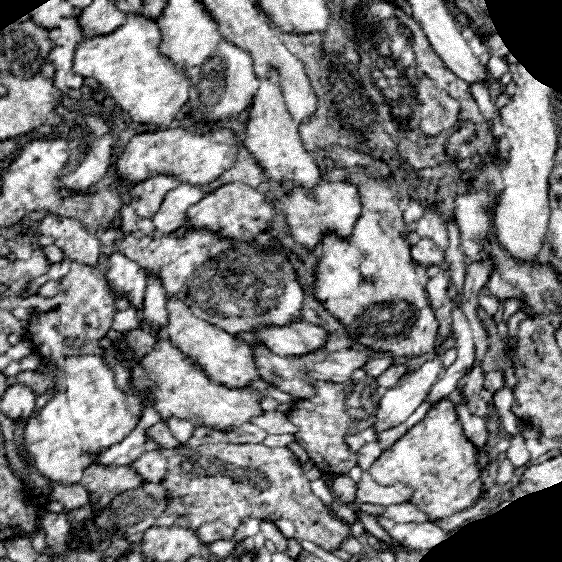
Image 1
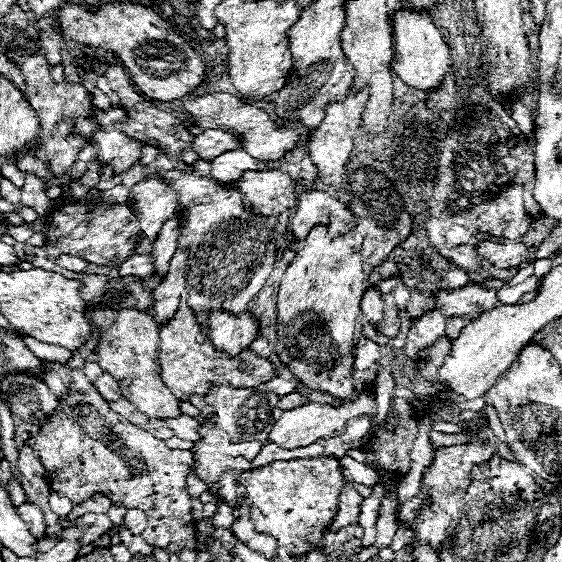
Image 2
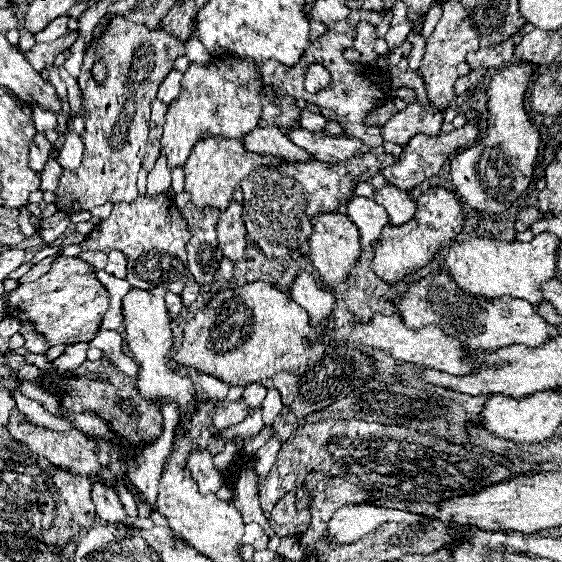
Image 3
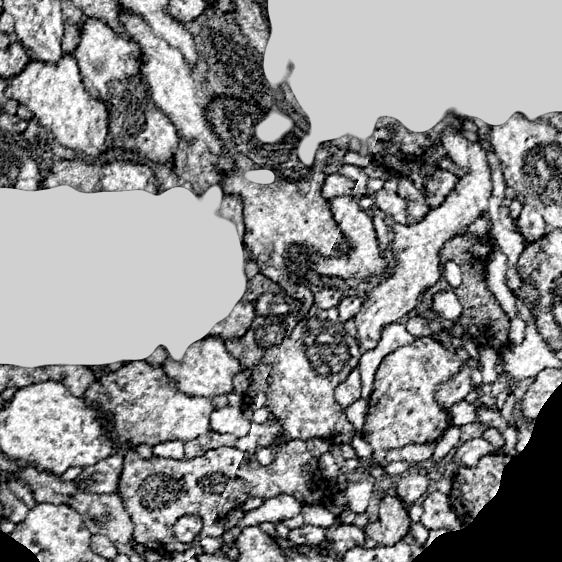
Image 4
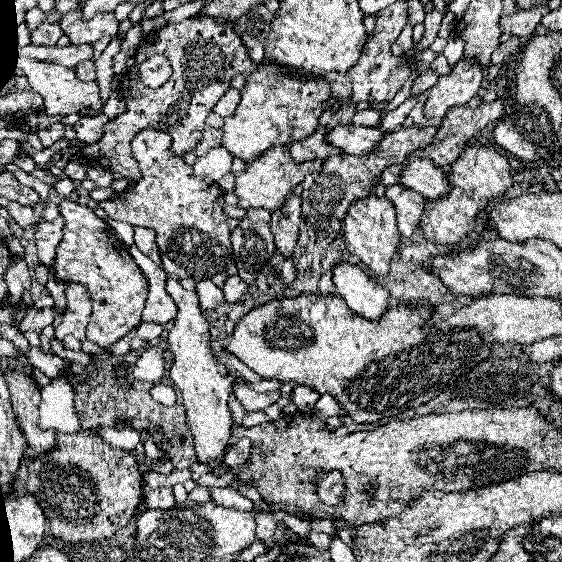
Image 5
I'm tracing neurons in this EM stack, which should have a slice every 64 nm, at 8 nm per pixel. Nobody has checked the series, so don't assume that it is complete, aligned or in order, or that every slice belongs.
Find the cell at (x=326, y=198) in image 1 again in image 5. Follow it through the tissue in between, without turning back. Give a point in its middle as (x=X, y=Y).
(x=357, y=290)

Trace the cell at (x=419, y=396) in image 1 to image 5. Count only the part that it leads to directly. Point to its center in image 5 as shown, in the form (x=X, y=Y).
(x=205, y=383)

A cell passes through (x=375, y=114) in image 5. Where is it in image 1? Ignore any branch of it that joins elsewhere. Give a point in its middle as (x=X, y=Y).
(x=128, y=318)

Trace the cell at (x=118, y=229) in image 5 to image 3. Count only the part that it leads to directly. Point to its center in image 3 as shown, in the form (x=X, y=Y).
(x=99, y=261)

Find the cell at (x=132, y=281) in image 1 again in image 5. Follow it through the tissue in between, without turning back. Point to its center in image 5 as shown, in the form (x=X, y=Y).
(x=356, y=141)

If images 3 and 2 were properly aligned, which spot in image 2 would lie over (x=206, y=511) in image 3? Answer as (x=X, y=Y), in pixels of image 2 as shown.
(x=470, y=351)

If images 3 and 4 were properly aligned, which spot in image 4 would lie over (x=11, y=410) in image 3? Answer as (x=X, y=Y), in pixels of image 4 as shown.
(x=529, y=344)

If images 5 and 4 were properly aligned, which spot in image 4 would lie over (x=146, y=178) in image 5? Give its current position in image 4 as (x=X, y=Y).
(x=299, y=433)

